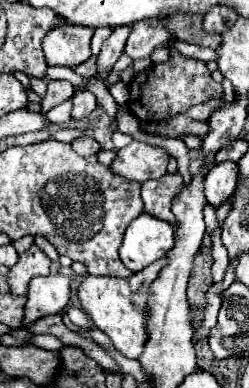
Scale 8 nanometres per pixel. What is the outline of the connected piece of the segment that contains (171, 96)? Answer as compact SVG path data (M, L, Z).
M170 37L170 59L166 63L154 63L142 73L136 73L130 81L130 99L128 109L132 115L136 115L144 123L158 123L164 119L170 119L178 113L186 113L192 105L204 103L208 99L222 99L222 83L216 83L212 79L212 73L208 71L204 61L184 57L180 51L174 49L176 37Z

